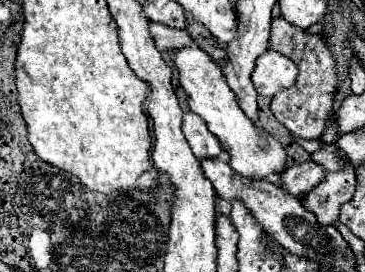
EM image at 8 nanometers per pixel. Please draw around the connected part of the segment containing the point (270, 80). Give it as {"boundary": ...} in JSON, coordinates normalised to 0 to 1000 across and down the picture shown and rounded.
{"boundary":[[[737,180],[704,210],[688,290],[710,349],[748,357],[764,335],[803,320],[814,276],[819,276],[819,246],[797,217]]]}

